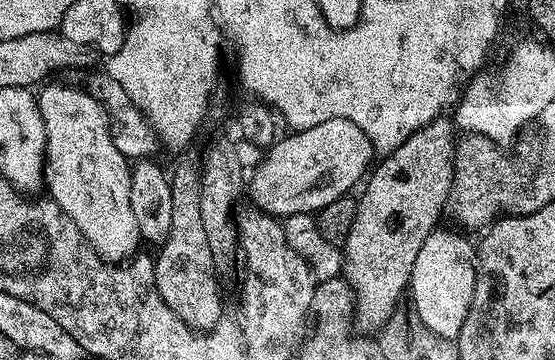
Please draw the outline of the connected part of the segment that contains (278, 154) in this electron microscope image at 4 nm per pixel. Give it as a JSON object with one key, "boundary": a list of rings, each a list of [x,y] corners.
{"boundary":[[[327,118],[327,122],[319,122],[319,126],[288,134],[290,136],[274,139],[269,144],[260,164],[252,169],[247,180],[252,203],[278,218],[308,212],[316,214],[323,206],[335,202],[335,198],[350,195],[354,191],[352,188],[366,179],[375,160],[367,134],[363,134],[355,122],[347,122],[347,118]]]}

